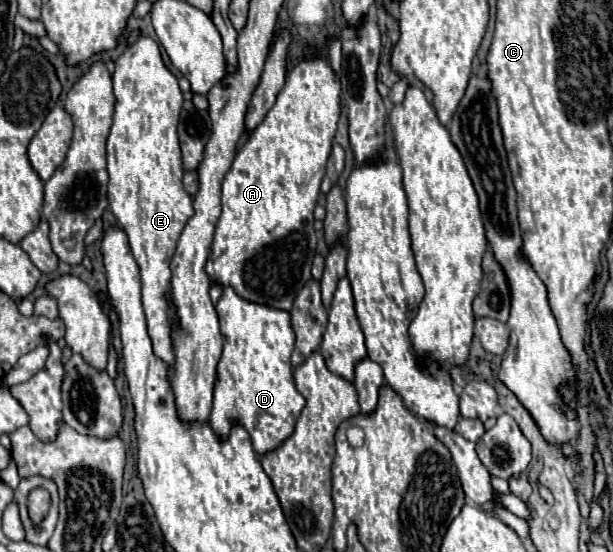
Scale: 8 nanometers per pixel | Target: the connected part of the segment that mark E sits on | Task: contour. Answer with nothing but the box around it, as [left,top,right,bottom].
[108,37,194,379]

